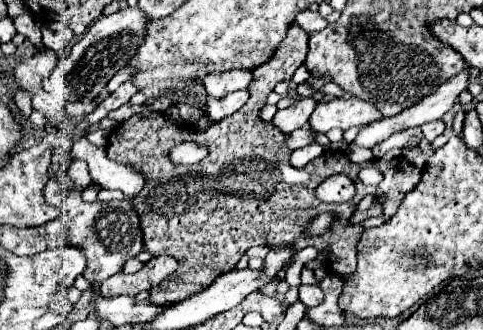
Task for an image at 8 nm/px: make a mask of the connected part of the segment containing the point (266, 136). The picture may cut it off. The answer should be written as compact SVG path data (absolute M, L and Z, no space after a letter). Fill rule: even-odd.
M293 23L277 55L253 71L253 79L247 87L247 103L231 117L213 123L205 133L189 131L193 129L189 125L183 127L181 133L181 127L171 123L167 123L167 129L159 129L163 117L153 113L149 118L131 116L109 137L107 157L133 167L145 177L143 191L129 199L141 221L143 247L149 247L151 255L173 255L179 259L177 273L161 282L157 291L149 293L151 303L169 305L203 291L217 275L233 269L251 245L293 245L295 251L307 245L329 249L329 263L336 261L336 267L328 267L331 272L349 277L355 271L355 247L363 227L349 223L351 211L345 211L341 217L339 205L325 205L315 199L315 187L333 175L333 171L349 171L349 177L357 183L357 165L351 163L343 151L329 151L307 167L293 169L285 157L279 157L281 149L285 151L287 147L285 135L277 131L273 123L263 123L257 117L273 87L279 81L289 81L295 69L303 65L307 57L307 37L309 35ZM187 141L205 145L209 151L207 157L195 165L173 163L169 159L171 147ZM325 211L335 215L335 223L325 235L307 237L305 231L313 217Z

